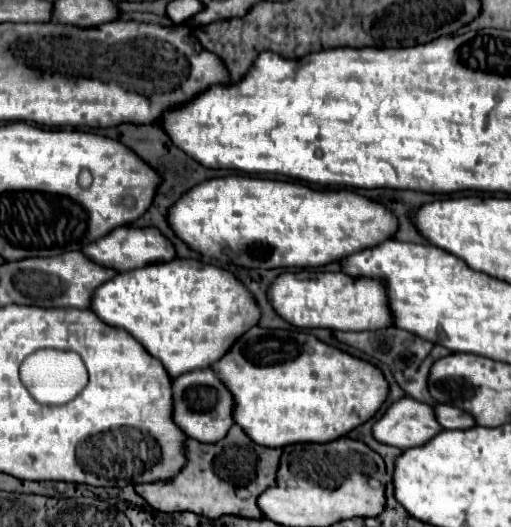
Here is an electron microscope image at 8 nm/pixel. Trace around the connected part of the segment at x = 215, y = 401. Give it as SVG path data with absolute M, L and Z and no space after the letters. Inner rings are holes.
M196 369L190 373L184 373L172 381L174 391L174 421L180 429L186 431L192 439L198 439L202 443L216 443L226 437L228 429L234 425L234 399L228 387L222 383L222 379L216 375L216 371L208 369Z

